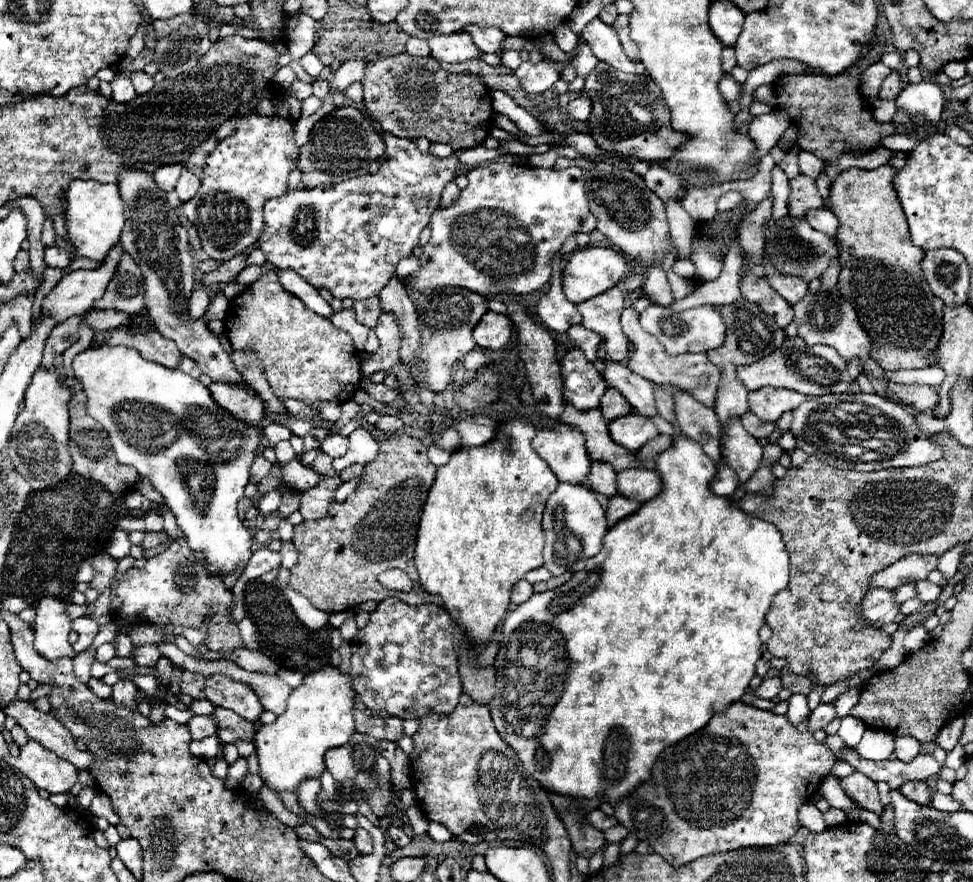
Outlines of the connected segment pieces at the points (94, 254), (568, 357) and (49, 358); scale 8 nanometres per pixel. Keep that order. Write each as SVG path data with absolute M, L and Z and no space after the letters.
M73 180L67 188L67 210L65 218L73 218L73 224L67 222L67 232L71 244L77 248L79 256L91 260L103 260L107 252L119 242L123 230L125 204L119 196L117 184L101 184L95 180Z
M577 348L569 350L561 360L563 396L579 410L597 408L603 392L607 390L601 372Z
M73 316L61 324L57 324L47 342L45 342L45 352L43 352L43 360L41 360L41 368L53 368L53 360L55 356L59 356L61 352L65 352L71 344L77 342L79 338L79 322L81 322L81 316Z

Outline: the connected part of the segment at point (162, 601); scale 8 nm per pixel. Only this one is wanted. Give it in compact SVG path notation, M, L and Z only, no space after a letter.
M177 538L165 552L149 558L143 568L127 570L117 588L113 588L111 614L129 622L139 618L155 624L177 624L193 628L203 626L205 616L213 614L205 646L209 646L209 650L227 652L241 646L239 630L227 616L229 604L231 592L223 588L221 576L209 576L209 572L205 572L205 556L201 556L201 552L193 552L185 544L185 538Z

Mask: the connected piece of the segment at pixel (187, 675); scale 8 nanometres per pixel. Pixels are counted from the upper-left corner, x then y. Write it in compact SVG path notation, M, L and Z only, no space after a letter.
M183 672L183 678L181 678L181 692L193 696L195 700L203 700L205 698L205 676L203 674L197 674L197 672Z

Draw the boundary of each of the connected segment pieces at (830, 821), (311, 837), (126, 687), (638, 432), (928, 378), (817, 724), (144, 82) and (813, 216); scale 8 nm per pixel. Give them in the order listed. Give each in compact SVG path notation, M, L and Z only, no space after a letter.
M830 807L825 811L823 817L828 827L841 825L843 822L846 822L845 819L847 820L847 817L842 810L833 807Z
M301 824L295 830L297 830L299 838L301 840L307 840L307 842L319 842L319 838L321 838L321 834L313 826L309 826L309 824Z
M119 680L113 686L113 702L117 706L125 706L129 710L135 710L135 706L137 706L135 694L137 694L137 686L131 680Z
M627 414L609 422L609 434L613 436L615 444L637 452L647 440L655 438L659 432L649 418L639 414Z
M929 366L921 370L883 370L889 380L897 384L929 384L929 386L939 386L945 378L945 372L941 368Z
M819 704L811 716L809 716L809 726L807 726L807 732L817 732L817 730L823 730L833 718L835 718L835 708L831 704Z
M131 72L131 82L133 82L133 86L135 86L135 90L137 90L137 94L145 94L145 92L149 92L151 88L153 88L153 76L149 76L147 72Z
M813 208L813 212L807 212L805 218L809 220L809 224L813 224L815 230L821 230L821 232L829 234L831 238L835 238L837 216L829 208Z

